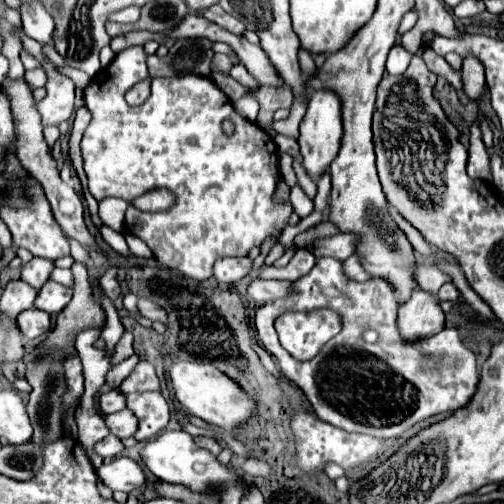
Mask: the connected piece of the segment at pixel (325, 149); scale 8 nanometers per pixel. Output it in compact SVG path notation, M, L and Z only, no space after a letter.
M317 90L311 94L307 114L301 122L301 136L299 136L299 146L301 146L301 158L303 158L303 168L307 170L311 180L319 180L321 174L329 170L329 164L335 160L341 148L341 104L339 98L333 92L327 90Z

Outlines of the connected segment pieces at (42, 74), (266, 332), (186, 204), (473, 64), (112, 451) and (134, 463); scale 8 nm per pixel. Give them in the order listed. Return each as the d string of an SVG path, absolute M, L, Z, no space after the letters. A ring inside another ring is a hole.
M41 66L35 68L35 70L27 70L25 80L31 84L31 88L41 88L47 82L47 72Z
M319 258L315 268L307 276L299 278L293 284L293 290L295 290L295 294L291 294L287 300L275 300L275 302L269 302L269 304L263 304L257 308L257 312L255 312L257 336L263 344L263 348L277 358L277 364L279 364L279 370L283 372L283 376L291 384L295 384L303 390L303 394L307 396L315 414L321 420L335 424L337 428L341 428L345 432L369 434L375 438L397 438L397 436L401 436L401 432L405 432L407 428L411 428L413 424L417 424L429 416L455 412L455 408L461 408L463 404L467 404L467 400L471 400L471 396L475 394L475 388L479 382L479 368L477 368L475 356L471 356L471 350L467 350L461 344L459 332L455 328L445 328L443 332L435 334L433 338L421 340L415 344L401 340L401 336L397 332L397 308L399 308L397 294L395 294L395 290L391 290L391 286L387 286L385 280L371 278L365 282L353 282L343 274L339 260ZM317 308L329 308L329 310L337 312L341 316L343 328L337 334L337 338L331 338L313 360L297 362L279 344L273 322L283 312L291 312L291 310L309 312L309 310L317 310ZM367 328L375 328L379 332L379 336L381 336L379 342L367 344L363 340L363 332ZM425 356L437 356L437 366L427 368L427 364L423 360Z
M135 46L135 48L127 48L123 52L119 52L113 62L103 68L91 82L89 86L85 88L85 106L91 110L93 114L93 120L89 124L89 128L85 130L85 136L81 140L81 156L83 156L83 168L85 168L85 174L87 174L87 180L89 180L89 192L93 194L95 200L103 200L107 196L115 196L115 198L123 198L129 202L129 208L125 212L125 230L137 238L141 238L153 252L155 260L167 268L175 268L179 272L183 272L187 278L193 278L193 280L207 280L213 276L213 264L217 258L221 256L247 256L247 252L255 246L261 246L265 238L273 236L275 240L279 240L283 228L287 226L287 220L293 212L293 204L287 200L287 202L275 202L275 192L279 188L279 156L277 156L277 144L273 142L273 138L259 126L255 126L253 122L241 118L235 110L233 110L233 104L231 100L211 82L211 78L205 78L205 76L171 76L171 78L151 78L151 96L141 104L141 106L129 106L125 102L125 92L149 78L149 72L147 72L147 64L145 64L145 58L147 54L143 54L143 48L141 46ZM229 120L233 122L233 134L227 136L223 132L223 122ZM153 188L169 188L175 192L177 196L177 204L167 210L167 212L141 212L137 210L131 202L145 194L147 190L153 190Z
M469 55L462 60L461 80L463 80L463 92L469 96L469 100L479 102L485 92L485 72L474 56Z
M109 434L107 438L103 438L103 440L95 446L95 452L101 454L103 458L115 458L115 456L121 454L123 450L125 450L123 442L121 442L117 436L113 436L113 434Z
M127 456L115 458L111 464L103 464L103 468L97 470L97 476L111 490L133 492L145 484L145 470L141 460L133 460Z

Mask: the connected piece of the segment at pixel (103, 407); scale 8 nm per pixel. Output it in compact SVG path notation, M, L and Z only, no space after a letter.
M113 390L113 392L107 392L107 394L99 396L97 404L99 404L99 410L103 414L113 414L113 412L119 412L127 406L125 404L125 394L121 394L119 390Z

